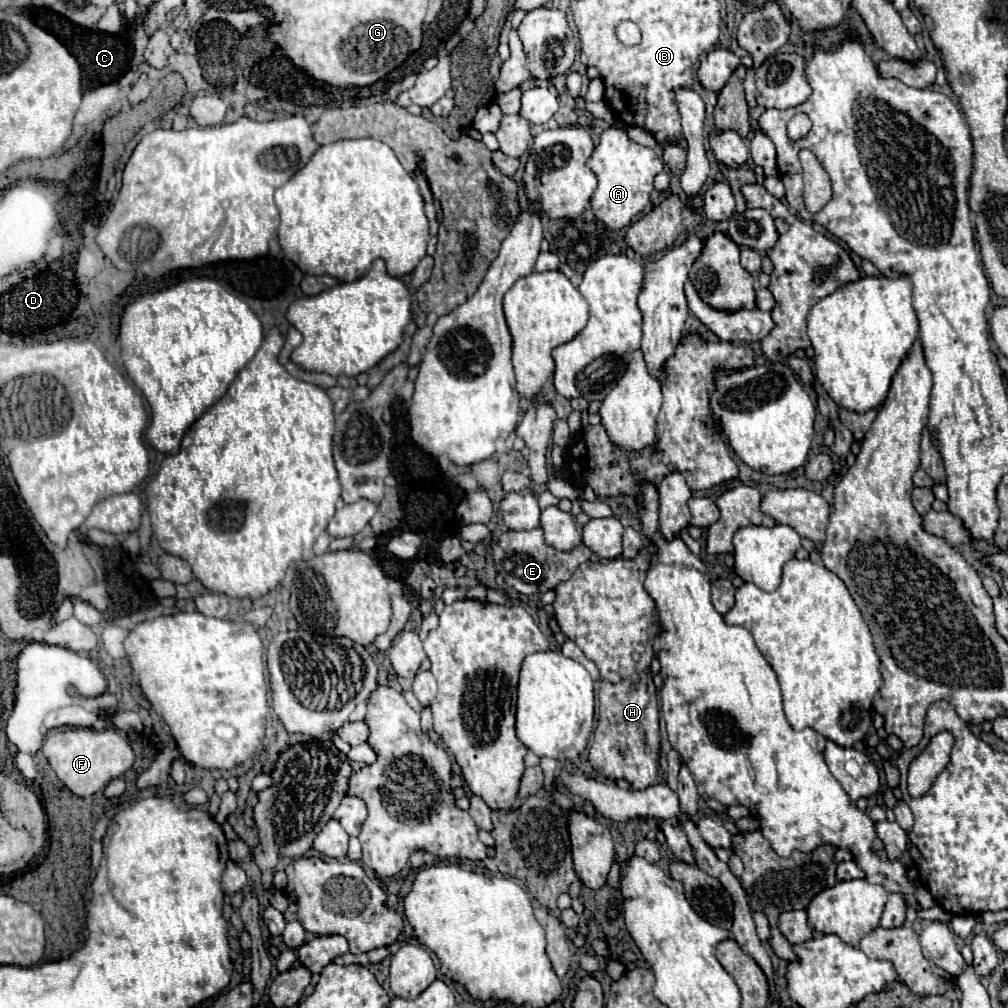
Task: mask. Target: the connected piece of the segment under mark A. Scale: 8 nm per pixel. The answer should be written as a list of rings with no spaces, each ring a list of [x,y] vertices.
[[[610,126],[602,132],[600,142],[596,144],[588,168],[598,178],[598,188],[592,194],[592,212],[598,220],[602,220],[608,228],[626,228],[634,216],[638,216],[644,206],[650,202],[650,192],[654,190],[654,176],[664,170],[660,156],[656,150],[640,146],[632,142],[624,128]]]

